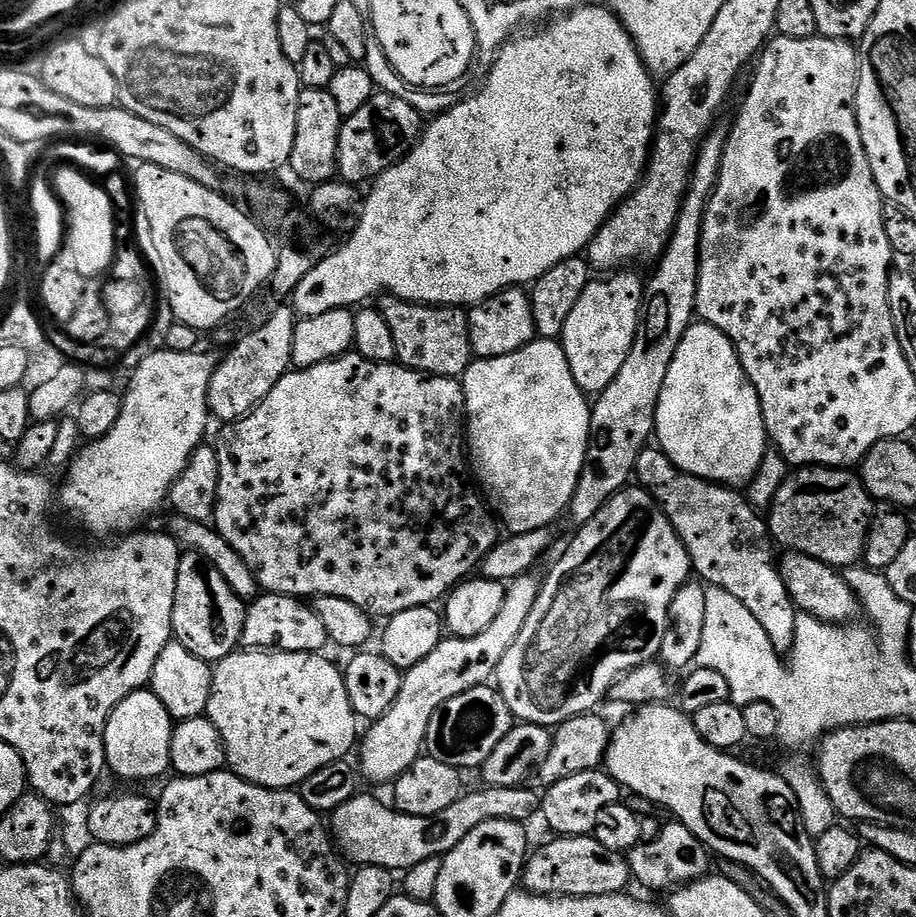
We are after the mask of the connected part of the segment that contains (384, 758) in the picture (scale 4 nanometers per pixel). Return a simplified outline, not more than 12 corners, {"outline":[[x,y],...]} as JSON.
{"outline":[[520,576],[482,634],[441,639],[359,741],[363,779],[420,759],[450,698],[495,677],[541,577]]}

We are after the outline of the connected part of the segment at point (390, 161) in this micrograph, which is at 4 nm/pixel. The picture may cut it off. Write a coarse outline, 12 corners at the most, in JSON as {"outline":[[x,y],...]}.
{"outline":[[389,92],[340,125],[339,179],[360,186],[418,143],[422,113]]}

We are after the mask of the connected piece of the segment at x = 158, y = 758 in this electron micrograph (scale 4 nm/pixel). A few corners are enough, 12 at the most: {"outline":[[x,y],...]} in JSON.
{"outline":[[150,690],[131,692],[104,731],[124,780],[170,768],[174,721]]}

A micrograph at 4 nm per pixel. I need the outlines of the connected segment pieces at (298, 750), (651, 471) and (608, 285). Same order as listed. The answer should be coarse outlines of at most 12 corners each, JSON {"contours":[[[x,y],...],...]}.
{"contours":[[[237,650],[206,715],[227,767],[292,790],[357,747],[344,673]],[[656,446],[634,476],[705,585],[734,594],[774,650],[798,609],[767,519]],[[589,280],[562,337],[585,394],[604,392],[634,346],[646,284]]]}

